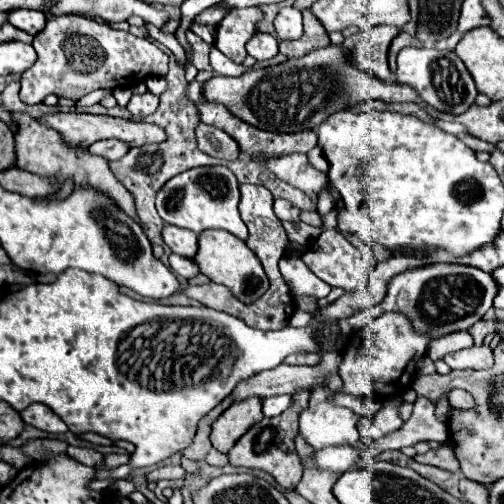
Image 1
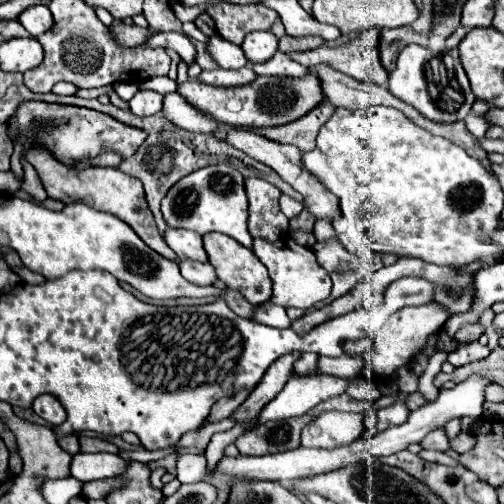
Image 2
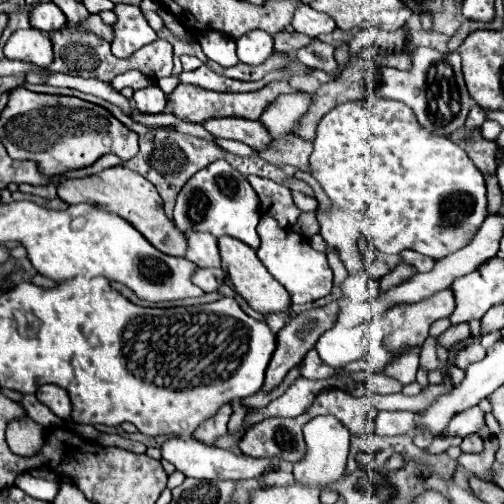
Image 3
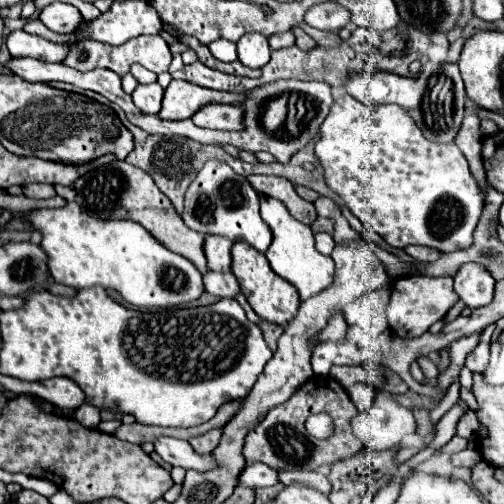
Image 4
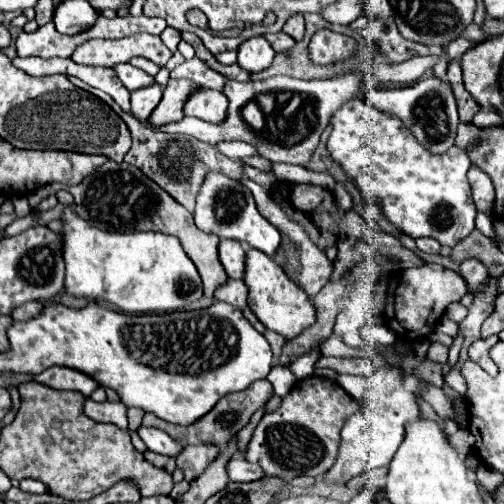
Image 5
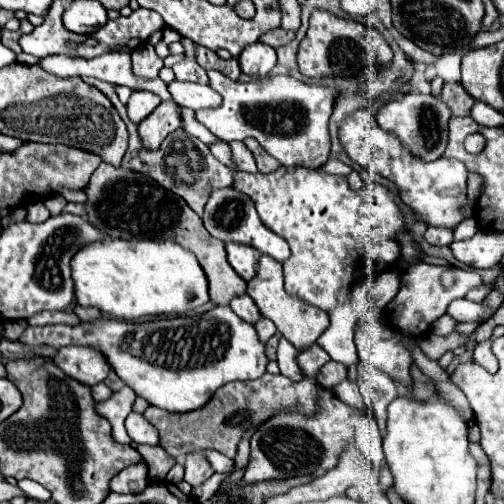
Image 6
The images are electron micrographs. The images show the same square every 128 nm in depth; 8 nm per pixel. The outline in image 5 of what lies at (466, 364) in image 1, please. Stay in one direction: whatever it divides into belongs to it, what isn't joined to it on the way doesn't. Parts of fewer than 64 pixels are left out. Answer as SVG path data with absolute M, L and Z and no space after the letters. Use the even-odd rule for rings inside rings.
M494 334L494 336L490 336L490 338L480 338L480 340L476 340L476 342L470 346L470 350L468 350L470 360L474 360L476 364L480 364L490 376L496 376L496 374L498 374L498 366L496 366L494 360L488 356L490 346L496 344L496 342L498 342L498 336Z

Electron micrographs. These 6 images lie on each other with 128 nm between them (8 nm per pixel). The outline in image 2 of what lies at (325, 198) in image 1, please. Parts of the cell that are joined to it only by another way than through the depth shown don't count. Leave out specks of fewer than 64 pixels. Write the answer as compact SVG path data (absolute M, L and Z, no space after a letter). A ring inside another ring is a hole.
M316 220L314 225L314 235L317 241L324 242L335 238L334 228L329 220Z

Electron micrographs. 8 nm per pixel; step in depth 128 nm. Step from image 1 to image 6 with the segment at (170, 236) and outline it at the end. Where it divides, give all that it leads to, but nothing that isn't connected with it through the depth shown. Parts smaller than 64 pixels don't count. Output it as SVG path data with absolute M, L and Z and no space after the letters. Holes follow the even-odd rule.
M226 244L228 262L230 266L248 282L252 276L256 276L256 264L262 254L258 254L254 248L248 248L246 244Z

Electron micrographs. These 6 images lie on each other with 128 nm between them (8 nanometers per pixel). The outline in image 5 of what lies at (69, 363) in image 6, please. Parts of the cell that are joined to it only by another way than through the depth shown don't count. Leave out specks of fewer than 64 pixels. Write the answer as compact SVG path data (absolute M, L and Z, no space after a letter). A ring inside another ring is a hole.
M68 366L46 368L44 372L36 374L34 380L40 384L48 384L50 388L56 388L56 390L76 390L76 392L82 392L84 396L90 396L98 388L96 380L92 380L92 376L88 376L84 372L76 372Z

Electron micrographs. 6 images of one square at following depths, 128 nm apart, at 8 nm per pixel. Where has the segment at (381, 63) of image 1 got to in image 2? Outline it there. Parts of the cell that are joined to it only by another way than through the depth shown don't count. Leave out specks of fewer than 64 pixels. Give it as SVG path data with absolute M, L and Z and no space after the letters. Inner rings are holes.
M374 28L374 30L362 32L356 40L336 46L336 48L320 46L318 50L292 52L288 56L308 68L325 63L348 74L348 76L362 80L362 82L386 86L388 72L380 64L378 34L380 34L380 30Z

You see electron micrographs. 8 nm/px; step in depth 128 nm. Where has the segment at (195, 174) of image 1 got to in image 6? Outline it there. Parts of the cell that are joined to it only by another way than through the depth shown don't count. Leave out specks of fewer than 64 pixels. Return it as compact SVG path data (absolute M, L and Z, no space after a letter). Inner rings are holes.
M220 188L220 190L212 192L212 194L210 194L210 200L208 200L208 204L206 204L206 210L204 210L202 220L204 220L206 230L208 230L214 238L218 238L218 240L222 240L222 242L238 242L238 244L252 246L252 248L256 248L258 252L268 254L268 256L272 256L272 258L278 260L278 262L288 260L288 256L292 254L290 248L288 248L288 244L286 244L278 234L274 234L272 230L268 230L268 228L260 222L258 214L256 214L256 208L254 208L254 202L252 202L246 194L236 192L234 188Z

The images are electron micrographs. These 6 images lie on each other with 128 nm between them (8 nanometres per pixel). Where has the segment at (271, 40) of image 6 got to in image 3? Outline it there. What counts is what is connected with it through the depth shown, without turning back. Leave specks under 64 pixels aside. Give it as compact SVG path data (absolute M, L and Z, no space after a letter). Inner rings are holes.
M278 32L274 34L274 50L276 52L296 52L298 48L306 46L310 42L310 38L306 34L298 34L298 32Z

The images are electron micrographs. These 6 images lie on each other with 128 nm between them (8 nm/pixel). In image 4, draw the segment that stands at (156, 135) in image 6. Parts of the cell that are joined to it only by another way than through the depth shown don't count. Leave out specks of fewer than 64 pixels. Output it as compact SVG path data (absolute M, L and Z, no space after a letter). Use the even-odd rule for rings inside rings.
M172 80L170 86L164 90L164 100L158 116L162 120L186 120L204 104L210 104L210 102L240 104L242 100L244 100L242 94L218 92L218 90L202 88L184 80Z

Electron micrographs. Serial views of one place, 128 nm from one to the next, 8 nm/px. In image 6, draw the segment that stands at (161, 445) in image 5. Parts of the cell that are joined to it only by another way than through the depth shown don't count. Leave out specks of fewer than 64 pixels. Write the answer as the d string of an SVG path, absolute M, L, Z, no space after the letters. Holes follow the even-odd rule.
M130 412L128 414L126 430L128 430L128 436L136 444L150 444L150 446L158 444L158 430L138 412Z

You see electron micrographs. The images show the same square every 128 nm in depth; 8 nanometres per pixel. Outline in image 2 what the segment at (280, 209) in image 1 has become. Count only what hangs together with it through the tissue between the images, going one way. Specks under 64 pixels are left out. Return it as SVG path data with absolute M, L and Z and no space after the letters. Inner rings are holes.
M282 194L282 196L280 196L280 208L282 208L282 212L284 212L288 218L294 218L294 216L298 216L298 214L304 210L304 204L298 202L298 200L292 200L292 196Z

